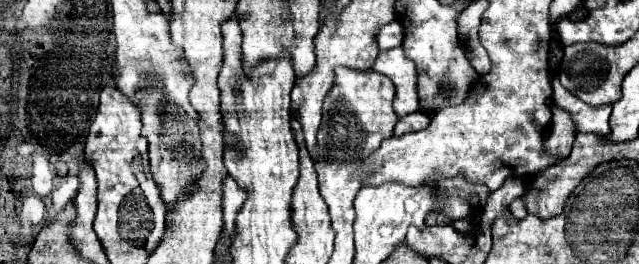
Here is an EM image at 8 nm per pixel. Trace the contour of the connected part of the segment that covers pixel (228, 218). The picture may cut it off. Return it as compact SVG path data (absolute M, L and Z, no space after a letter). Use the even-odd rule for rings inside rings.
M227 176L225 184L223 184L223 218L225 218L223 232L233 238L235 238L235 218L237 218L239 208L245 202L245 198L247 198L247 192L241 190L237 186L237 182Z

